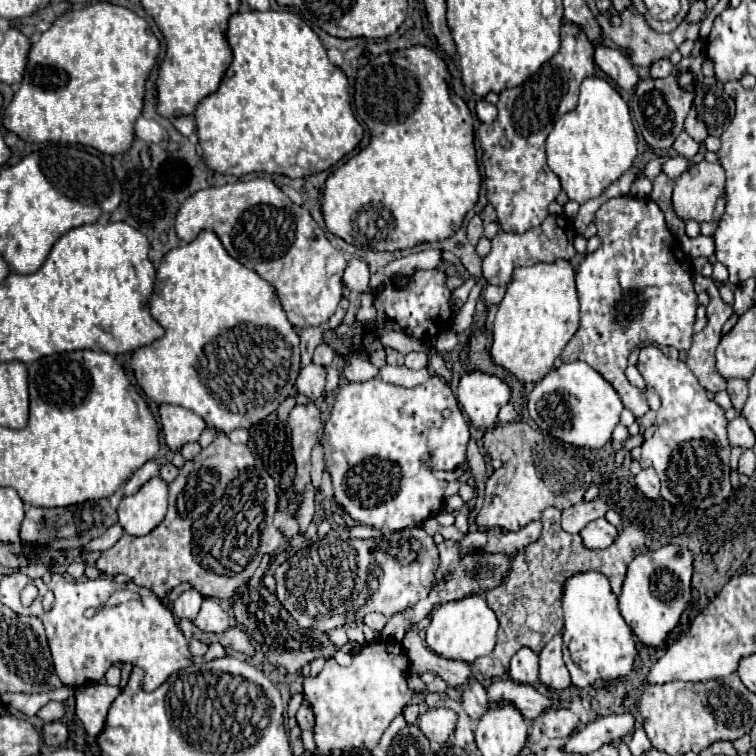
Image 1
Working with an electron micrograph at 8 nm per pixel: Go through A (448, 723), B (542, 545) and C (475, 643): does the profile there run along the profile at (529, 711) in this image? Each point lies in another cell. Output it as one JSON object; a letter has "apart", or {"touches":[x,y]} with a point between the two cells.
{"A":"apart","B":{"touches":[496,678]},"C":"apart"}

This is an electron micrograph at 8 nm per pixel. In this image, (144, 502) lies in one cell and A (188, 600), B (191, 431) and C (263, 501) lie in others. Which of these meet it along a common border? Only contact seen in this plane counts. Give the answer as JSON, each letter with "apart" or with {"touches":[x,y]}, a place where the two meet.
{"A":"apart","B":"apart","C":{"touches":[158,524]}}

